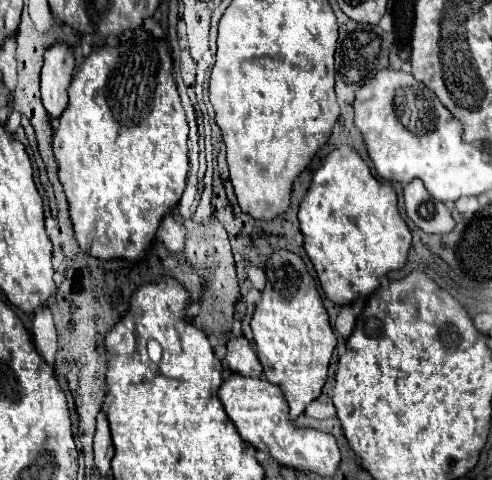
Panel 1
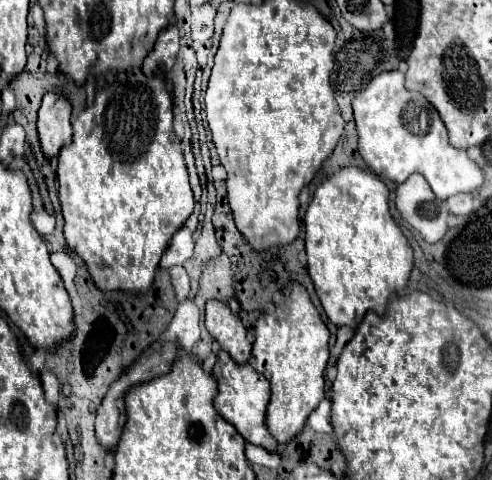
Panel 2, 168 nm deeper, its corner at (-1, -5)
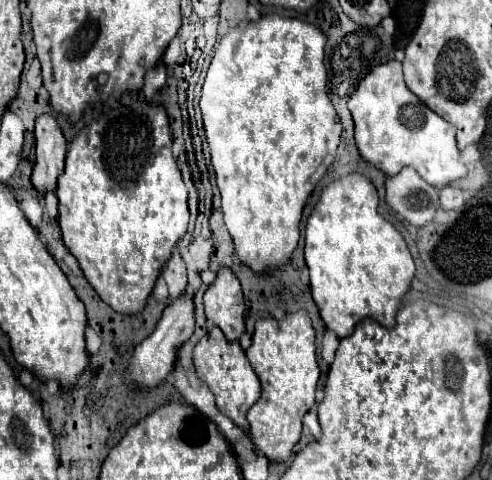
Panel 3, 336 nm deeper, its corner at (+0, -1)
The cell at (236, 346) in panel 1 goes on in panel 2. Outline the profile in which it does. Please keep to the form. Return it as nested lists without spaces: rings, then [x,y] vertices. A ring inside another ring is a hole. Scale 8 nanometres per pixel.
[[[206,303],[206,329],[236,363],[246,365],[252,359],[252,345],[246,339],[246,329],[226,303]]]

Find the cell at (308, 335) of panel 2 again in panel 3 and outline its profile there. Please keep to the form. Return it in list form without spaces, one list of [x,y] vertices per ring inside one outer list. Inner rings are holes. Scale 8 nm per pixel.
[[[305,311],[285,315],[281,321],[261,319],[255,323],[253,343],[245,351],[261,381],[261,397],[249,409],[249,437],[257,451],[269,461],[283,463],[291,457],[301,437],[301,419],[315,403],[319,365],[315,357],[315,329]]]

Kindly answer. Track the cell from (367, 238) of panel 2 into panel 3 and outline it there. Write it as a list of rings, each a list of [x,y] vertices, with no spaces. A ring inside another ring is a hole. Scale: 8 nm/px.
[[[357,173],[345,175],[323,189],[319,203],[313,209],[305,227],[305,263],[311,277],[311,295],[319,307],[321,319],[325,321],[327,329],[335,331],[341,339],[349,337],[355,323],[365,317],[379,321],[379,325],[395,325],[395,313],[399,311],[401,299],[407,293],[415,273],[415,263],[411,259],[405,239],[391,223],[387,223],[379,215],[377,207],[379,197],[373,183]]]

